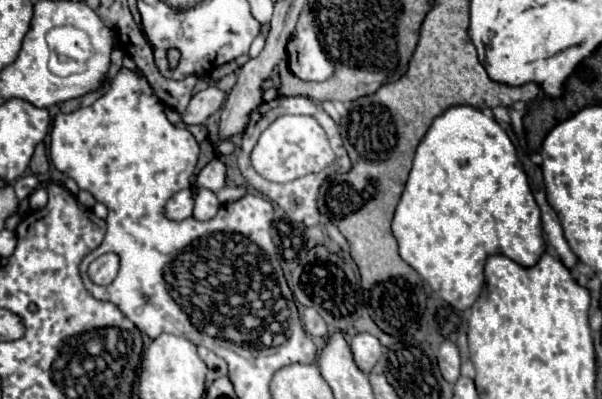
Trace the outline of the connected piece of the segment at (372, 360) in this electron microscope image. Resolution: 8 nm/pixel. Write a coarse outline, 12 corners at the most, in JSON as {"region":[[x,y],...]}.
{"region":[[356,334],[350,350],[356,366],[370,372],[382,354],[372,334]]}

